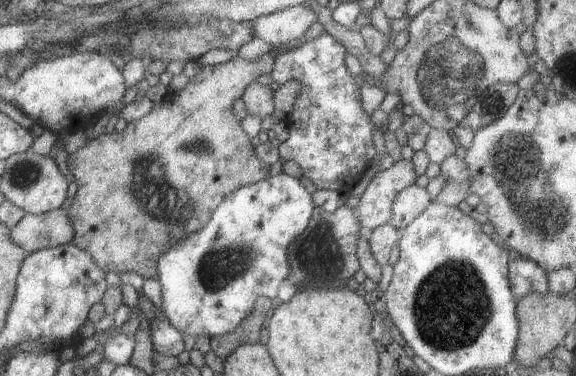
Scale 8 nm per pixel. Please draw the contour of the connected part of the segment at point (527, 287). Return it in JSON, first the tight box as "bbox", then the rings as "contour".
{"bbox":[506,257,548,301],"contour":[[[514,257],[506,264],[510,292],[516,301],[532,292],[546,294],[548,291],[547,274],[532,260]]]}

